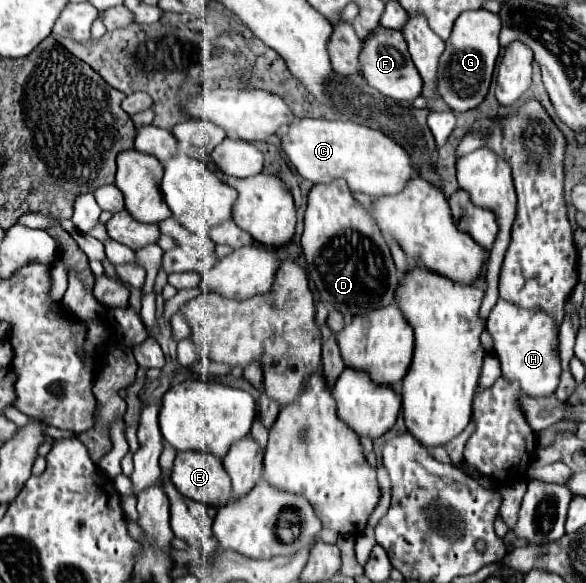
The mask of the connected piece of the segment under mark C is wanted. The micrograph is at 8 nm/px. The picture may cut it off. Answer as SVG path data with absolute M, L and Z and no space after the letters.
M301 118L289 126L289 132L281 134L281 146L297 172L313 184L331 184L343 178L351 192L365 192L375 198L399 194L399 190L419 176L407 150L383 132L351 120Z

